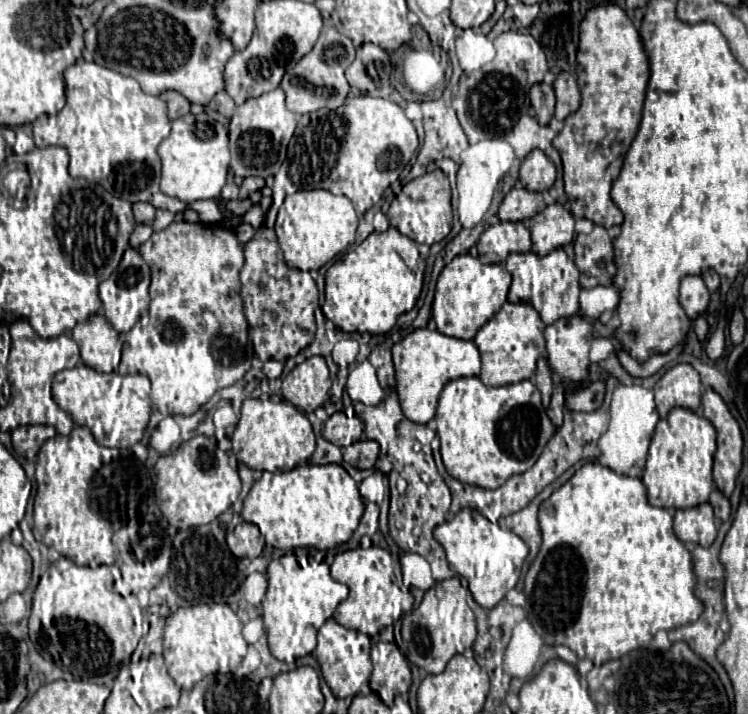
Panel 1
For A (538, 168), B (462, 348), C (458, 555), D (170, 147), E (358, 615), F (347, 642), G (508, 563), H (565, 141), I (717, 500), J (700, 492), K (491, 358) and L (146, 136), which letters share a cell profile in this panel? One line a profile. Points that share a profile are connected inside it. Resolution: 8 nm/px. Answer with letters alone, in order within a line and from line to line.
A
B
C G
D
E
F
H
I
J
K
L

